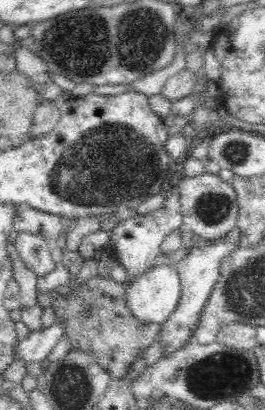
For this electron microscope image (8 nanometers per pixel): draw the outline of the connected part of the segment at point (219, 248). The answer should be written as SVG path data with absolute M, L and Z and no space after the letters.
M239 227L228 231L224 237L216 239L212 243L196 236L194 243L189 246L190 251L174 264L181 281L181 296L172 315L165 323L161 324L159 339L164 347L164 356L174 353L178 347L182 347L184 344L196 342L194 331L197 329L202 307L204 307L204 303L206 303L206 299L208 299L208 295L210 295L210 291L212 291L212 287L219 277L221 259L240 247L240 238L241 231L239 231Z

